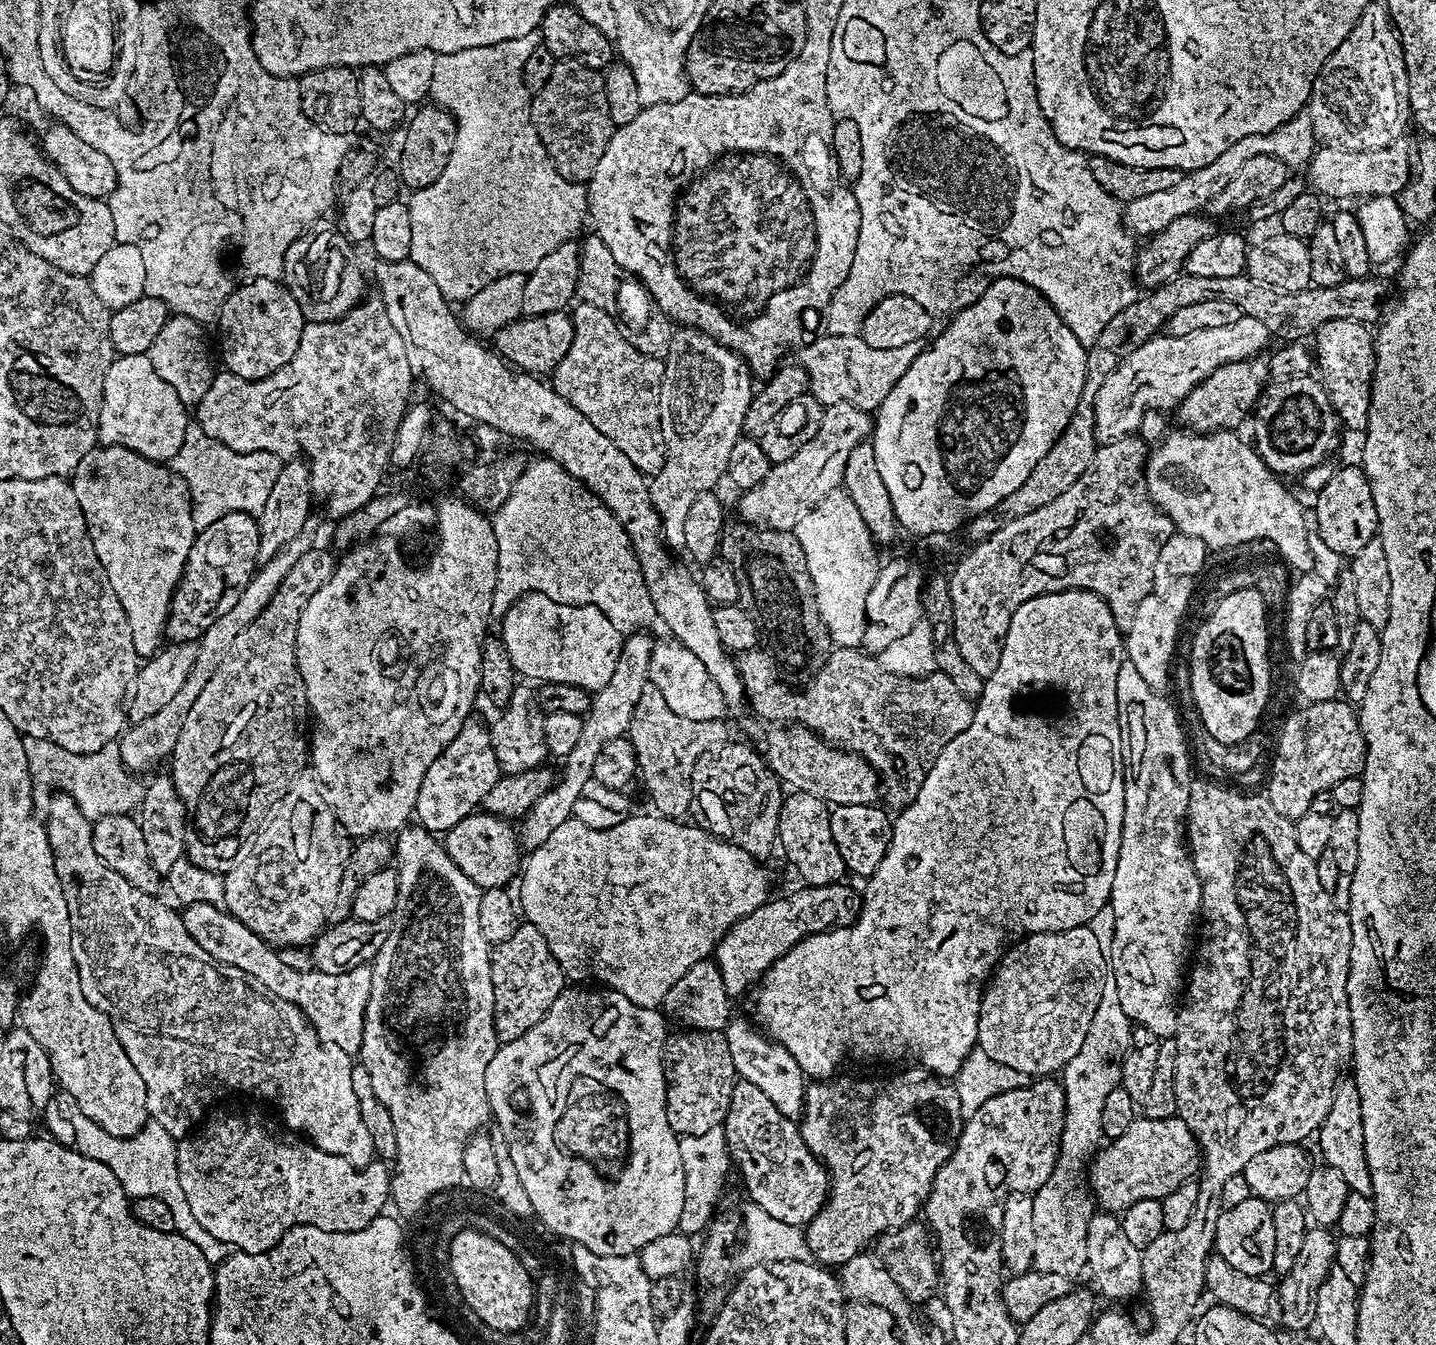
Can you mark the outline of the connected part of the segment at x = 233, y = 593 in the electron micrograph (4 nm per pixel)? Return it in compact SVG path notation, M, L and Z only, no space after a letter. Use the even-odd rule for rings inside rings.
M231 512L218 518L218 522L197 531L188 551L186 566L172 596L172 605L168 607L168 622L164 625L164 636L171 643L191 644L199 641L200 636L206 634L206 630L210 630L210 626L214 626L218 618L222 618L222 614L234 610L238 598L242 598L242 590L246 590L253 572L257 571L259 541L260 526L257 517L246 512Z

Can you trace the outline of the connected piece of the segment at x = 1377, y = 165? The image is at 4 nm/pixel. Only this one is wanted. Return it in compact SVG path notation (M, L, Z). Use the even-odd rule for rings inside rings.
M1401 138L1384 148L1370 150L1346 150L1331 146L1317 147L1306 165L1306 180L1321 197L1333 196L1344 200L1347 196L1395 196L1408 184L1412 177L1414 156L1408 153L1407 139Z

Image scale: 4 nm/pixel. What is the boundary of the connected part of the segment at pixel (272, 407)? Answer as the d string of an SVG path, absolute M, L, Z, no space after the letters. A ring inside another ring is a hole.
M372 294L369 300L351 308L330 322L305 323L294 358L265 380L254 380L256 388L232 388L232 372L217 371L210 388L194 408L195 423L200 423L209 441L225 444L235 452L303 457L312 475L315 503L324 504L332 518L354 513L381 491L384 471L390 468L392 443L410 407L408 395L414 383L406 346L390 323L390 314L386 314L379 295Z

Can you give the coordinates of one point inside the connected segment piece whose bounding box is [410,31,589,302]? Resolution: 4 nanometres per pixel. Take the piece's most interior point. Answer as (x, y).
(516, 207)

